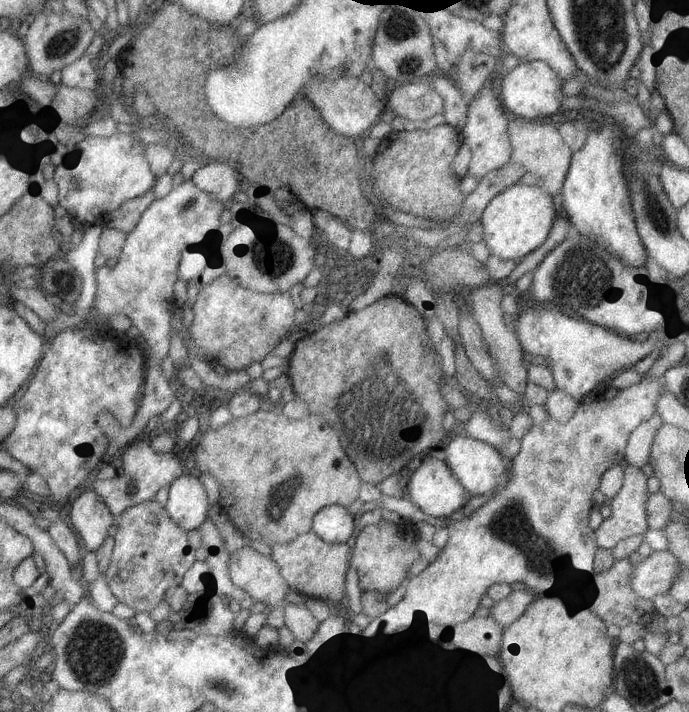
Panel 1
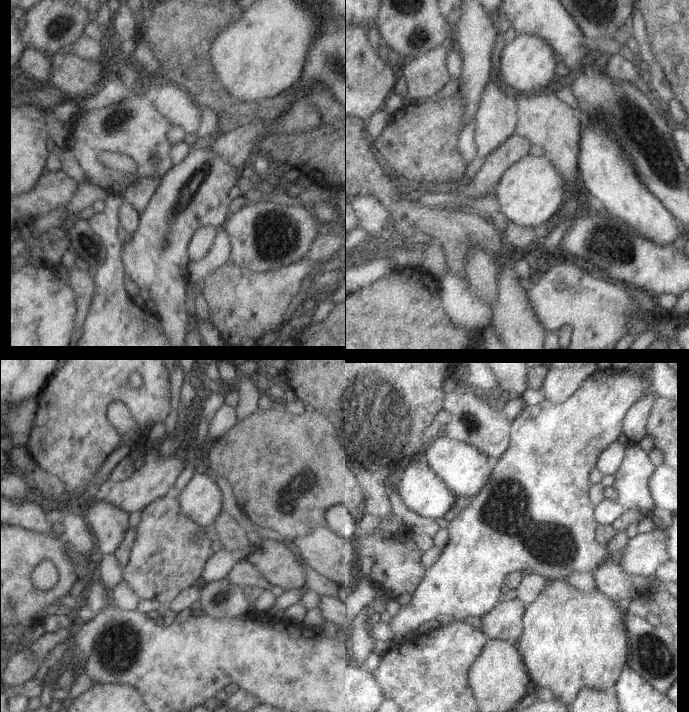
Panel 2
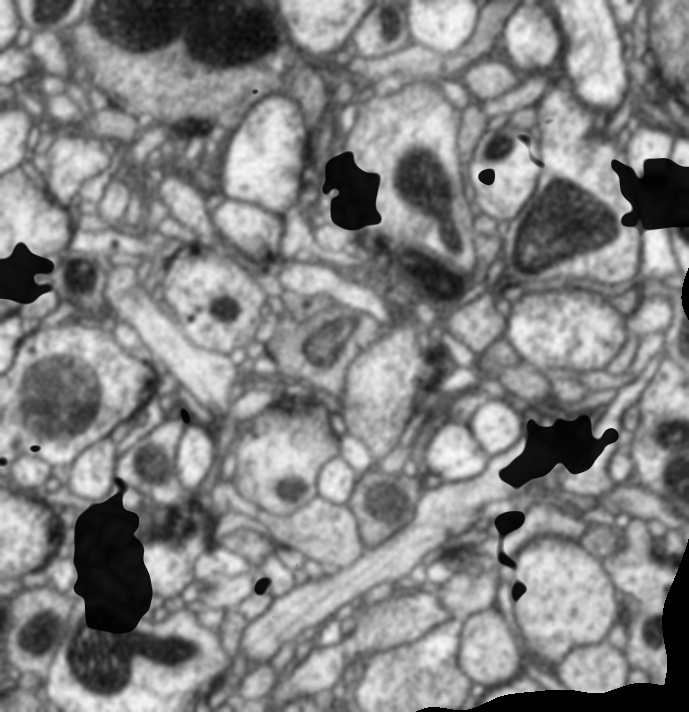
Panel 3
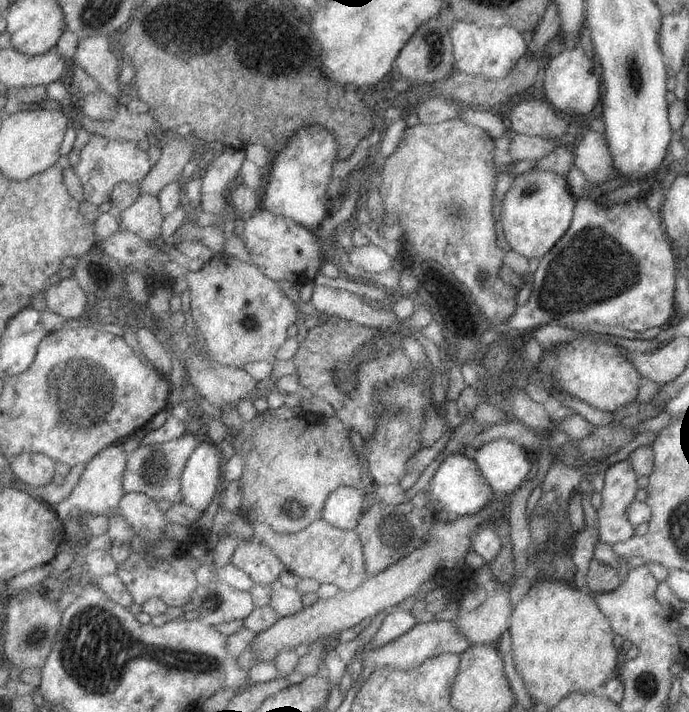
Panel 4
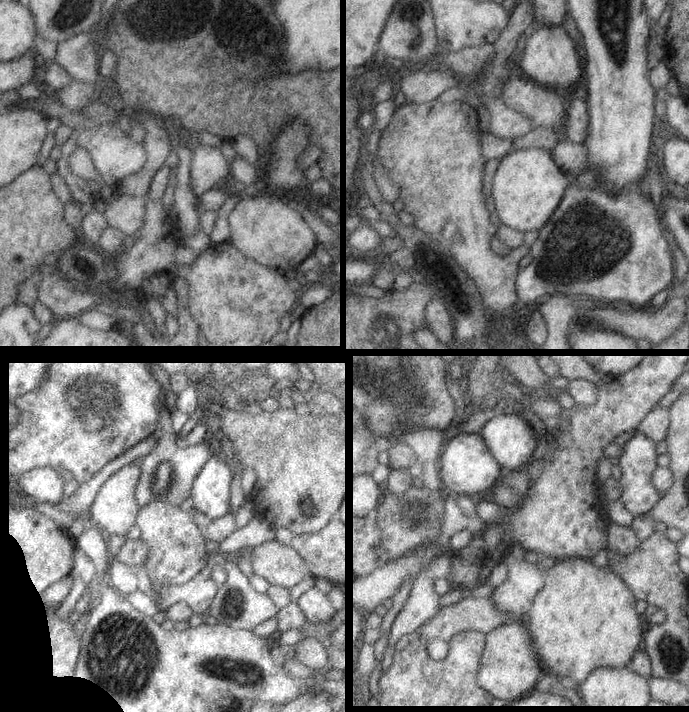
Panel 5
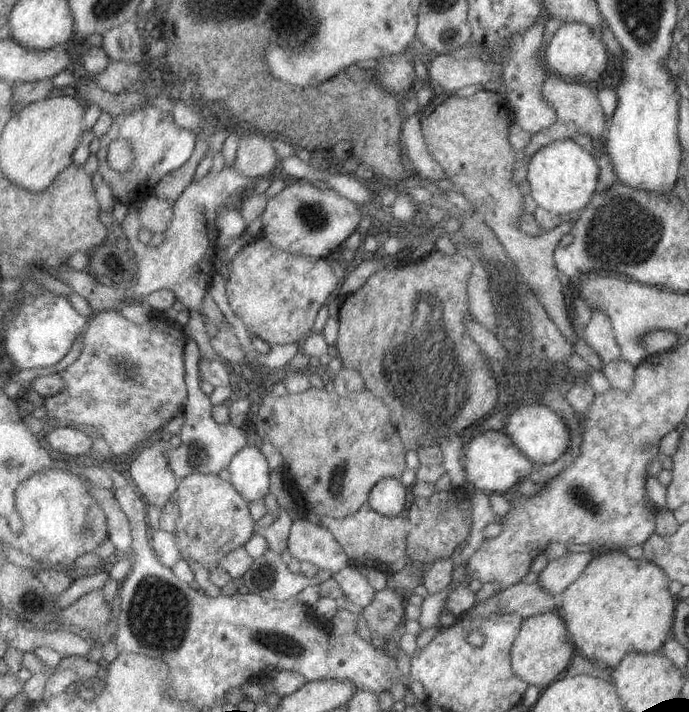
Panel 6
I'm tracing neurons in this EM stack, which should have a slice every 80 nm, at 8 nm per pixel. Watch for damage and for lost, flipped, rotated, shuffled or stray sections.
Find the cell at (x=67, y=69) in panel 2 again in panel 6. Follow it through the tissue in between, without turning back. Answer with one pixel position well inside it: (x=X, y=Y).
(x=121, y=76)

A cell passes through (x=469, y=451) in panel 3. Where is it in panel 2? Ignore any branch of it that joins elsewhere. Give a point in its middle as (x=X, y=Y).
(x=423, y=491)

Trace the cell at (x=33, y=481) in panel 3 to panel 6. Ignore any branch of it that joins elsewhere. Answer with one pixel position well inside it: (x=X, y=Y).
(x=69, y=441)

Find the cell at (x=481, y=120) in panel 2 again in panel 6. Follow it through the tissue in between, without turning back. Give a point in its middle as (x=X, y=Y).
(x=522, y=76)

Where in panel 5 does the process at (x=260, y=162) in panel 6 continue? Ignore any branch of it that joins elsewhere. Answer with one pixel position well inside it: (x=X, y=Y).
(x=210, y=167)

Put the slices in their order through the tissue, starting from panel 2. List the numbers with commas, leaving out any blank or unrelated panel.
2, 1, 6, 5, 4, 3

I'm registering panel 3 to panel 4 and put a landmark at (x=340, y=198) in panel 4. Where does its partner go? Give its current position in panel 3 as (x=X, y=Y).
(x=306, y=176)

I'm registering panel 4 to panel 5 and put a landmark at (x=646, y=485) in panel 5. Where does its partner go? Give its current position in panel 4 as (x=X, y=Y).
(x=628, y=518)

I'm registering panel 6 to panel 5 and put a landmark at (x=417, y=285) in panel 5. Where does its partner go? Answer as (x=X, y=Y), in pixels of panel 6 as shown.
(x=457, y=257)

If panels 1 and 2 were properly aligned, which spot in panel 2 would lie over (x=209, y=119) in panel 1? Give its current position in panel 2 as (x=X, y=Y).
(x=222, y=87)

